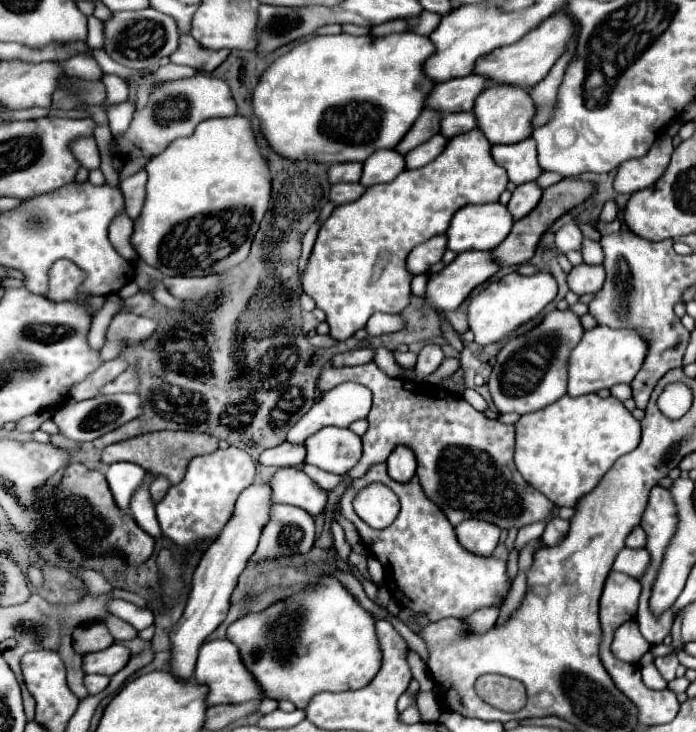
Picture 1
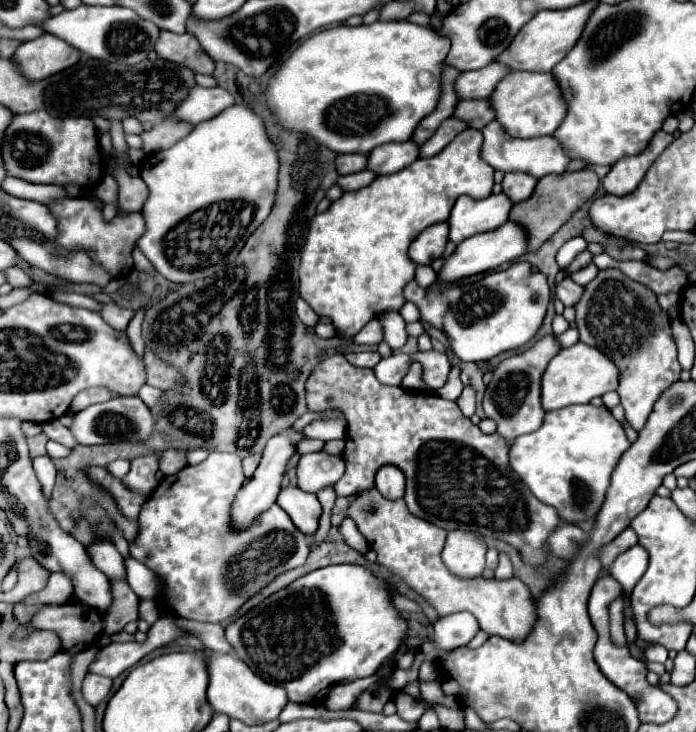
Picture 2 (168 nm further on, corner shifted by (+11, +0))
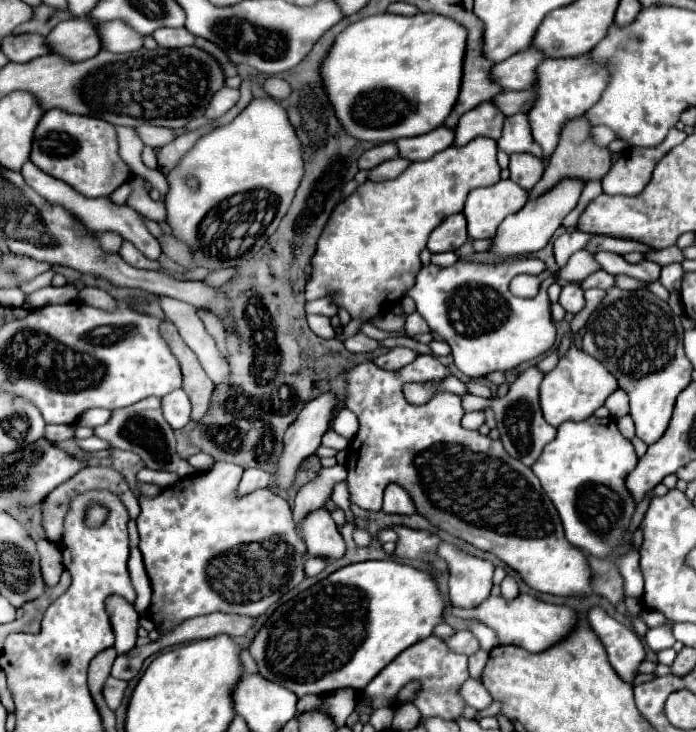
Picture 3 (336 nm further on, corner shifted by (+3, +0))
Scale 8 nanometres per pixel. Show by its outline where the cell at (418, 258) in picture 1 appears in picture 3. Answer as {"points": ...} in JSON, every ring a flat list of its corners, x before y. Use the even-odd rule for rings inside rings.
{"points":[[452,214,448,216,428,238,428,250,430,252,448,252,460,248,468,240,466,232,466,220,464,214]]}

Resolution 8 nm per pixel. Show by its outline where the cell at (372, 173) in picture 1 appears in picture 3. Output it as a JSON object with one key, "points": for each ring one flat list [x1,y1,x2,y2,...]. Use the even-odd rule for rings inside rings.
{"points":[[440,126,440,128,436,128,424,136,396,140,396,144,398,144,402,158,406,158,410,162,428,160,434,154,438,154,438,152,442,152,454,144,454,130]]}

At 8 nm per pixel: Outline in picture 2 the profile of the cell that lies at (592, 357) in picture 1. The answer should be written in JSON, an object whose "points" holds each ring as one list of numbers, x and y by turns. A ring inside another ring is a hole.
{"points":[[576,342,570,348,562,348,548,364,542,376,542,406,544,410,556,410,570,404,586,404,604,392,618,388,618,368,600,352,588,344]]}

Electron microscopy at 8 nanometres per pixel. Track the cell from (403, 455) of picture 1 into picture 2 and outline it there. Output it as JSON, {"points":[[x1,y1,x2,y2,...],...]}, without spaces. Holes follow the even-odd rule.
{"points":[[384,466,376,472,376,488,382,492,384,498,396,500,404,496,404,472,396,466]]}

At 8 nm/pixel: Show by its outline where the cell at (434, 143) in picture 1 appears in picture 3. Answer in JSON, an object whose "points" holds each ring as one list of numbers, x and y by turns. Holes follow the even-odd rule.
{"points":[[484,102,480,106,472,108,470,112,466,112,460,118,460,122,456,126,456,142,454,142,454,146,464,146,464,144,468,144,470,140,474,140,478,136,498,140,502,136,504,118,506,116,492,102]]}

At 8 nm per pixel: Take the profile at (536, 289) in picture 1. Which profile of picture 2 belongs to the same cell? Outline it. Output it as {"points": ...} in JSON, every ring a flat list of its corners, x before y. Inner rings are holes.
{"points":[[516,262,516,264,508,266,506,270,492,272,474,284,452,286,442,294,424,290,412,280,404,288,404,296,406,296,406,300,412,300,414,304,418,304,420,320,430,322,438,330,446,332,446,336,450,340,450,348,454,350,454,354,460,360,480,362,480,360,490,360,490,358,498,356,500,352,506,352,506,350,526,344,538,332,538,328,544,320,544,314,546,314,546,306,548,306,548,282,546,282,544,274,532,272,528,262]]}

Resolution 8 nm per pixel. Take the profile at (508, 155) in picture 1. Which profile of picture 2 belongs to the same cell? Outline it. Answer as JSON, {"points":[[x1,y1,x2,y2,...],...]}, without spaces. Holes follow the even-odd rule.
{"points":[[494,120,488,126,482,128,484,134,484,144,480,150,480,156,486,164,490,164,494,170,500,170,504,174,508,172,528,172,536,180,540,180,546,174,562,174,568,166,568,158,562,152,562,148,556,144,556,140,544,136,544,138,512,138,508,136,502,126]]}

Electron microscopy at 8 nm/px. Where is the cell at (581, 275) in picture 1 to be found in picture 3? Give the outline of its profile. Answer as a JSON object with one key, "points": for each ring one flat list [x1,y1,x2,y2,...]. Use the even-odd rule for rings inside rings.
{"points":[[566,284,562,288,562,294,560,294,560,300,558,302,570,314,580,312,584,308,584,304,586,304,584,302,584,292,582,292,582,288,578,284]]}

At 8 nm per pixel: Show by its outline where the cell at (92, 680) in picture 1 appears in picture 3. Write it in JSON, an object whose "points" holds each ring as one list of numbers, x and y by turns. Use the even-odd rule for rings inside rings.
{"points":[[108,678,106,680,106,686,104,686,104,698,106,698,106,704,110,706,110,710,116,710,124,698,124,690,126,690,128,682,124,680,118,680,118,678]]}

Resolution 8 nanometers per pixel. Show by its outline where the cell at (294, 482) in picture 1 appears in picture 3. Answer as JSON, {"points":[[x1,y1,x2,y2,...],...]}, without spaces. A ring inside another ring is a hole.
{"points":[[326,508,308,514,302,522,302,532,310,556,324,560,338,560,344,556,346,552,344,538,340,536,338,526,334,524]]}

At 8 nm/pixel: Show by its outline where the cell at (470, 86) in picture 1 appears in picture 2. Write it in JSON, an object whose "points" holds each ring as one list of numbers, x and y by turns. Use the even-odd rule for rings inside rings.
{"points":[[492,62,480,70,462,72,454,84,454,90,458,94,458,100,482,100,492,94,496,84,508,74,508,68,504,68,498,62]]}

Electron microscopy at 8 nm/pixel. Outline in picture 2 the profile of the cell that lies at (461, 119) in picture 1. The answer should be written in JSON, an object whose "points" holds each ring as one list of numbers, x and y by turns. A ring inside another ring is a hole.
{"points":[[462,100,458,102,452,116,466,122,470,128,482,130,488,122,494,120,494,110,490,108,488,100]]}

